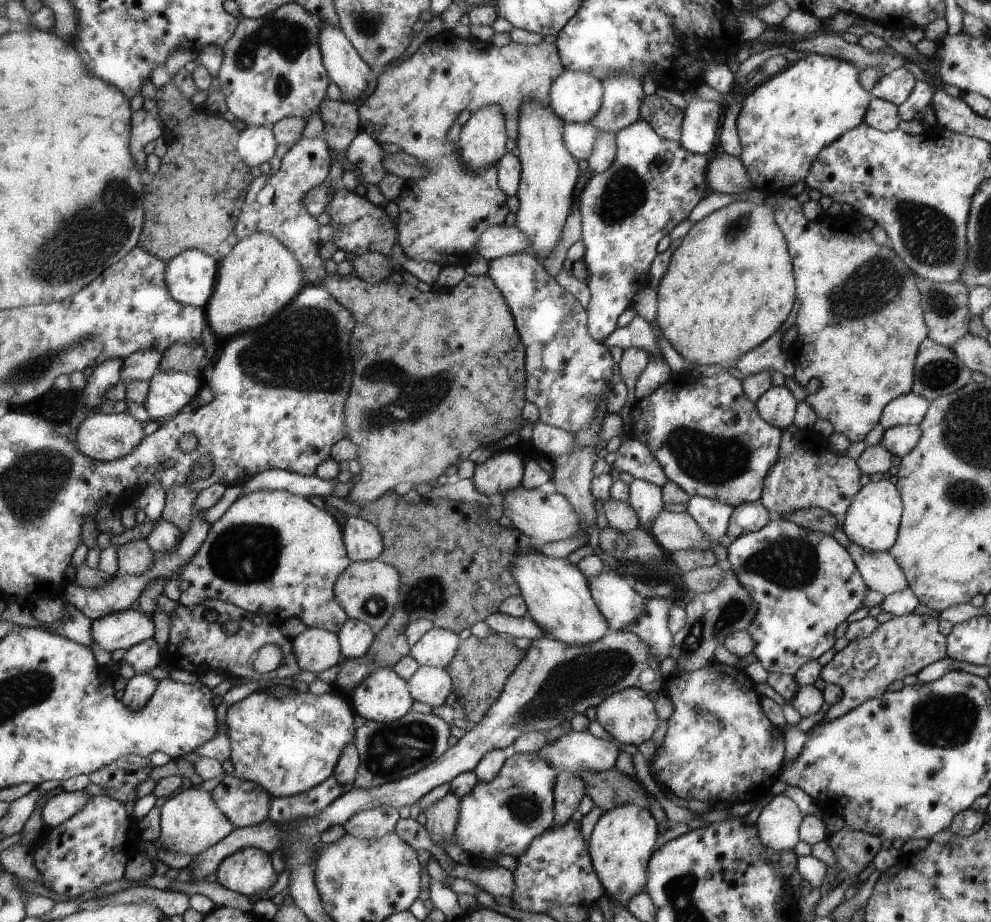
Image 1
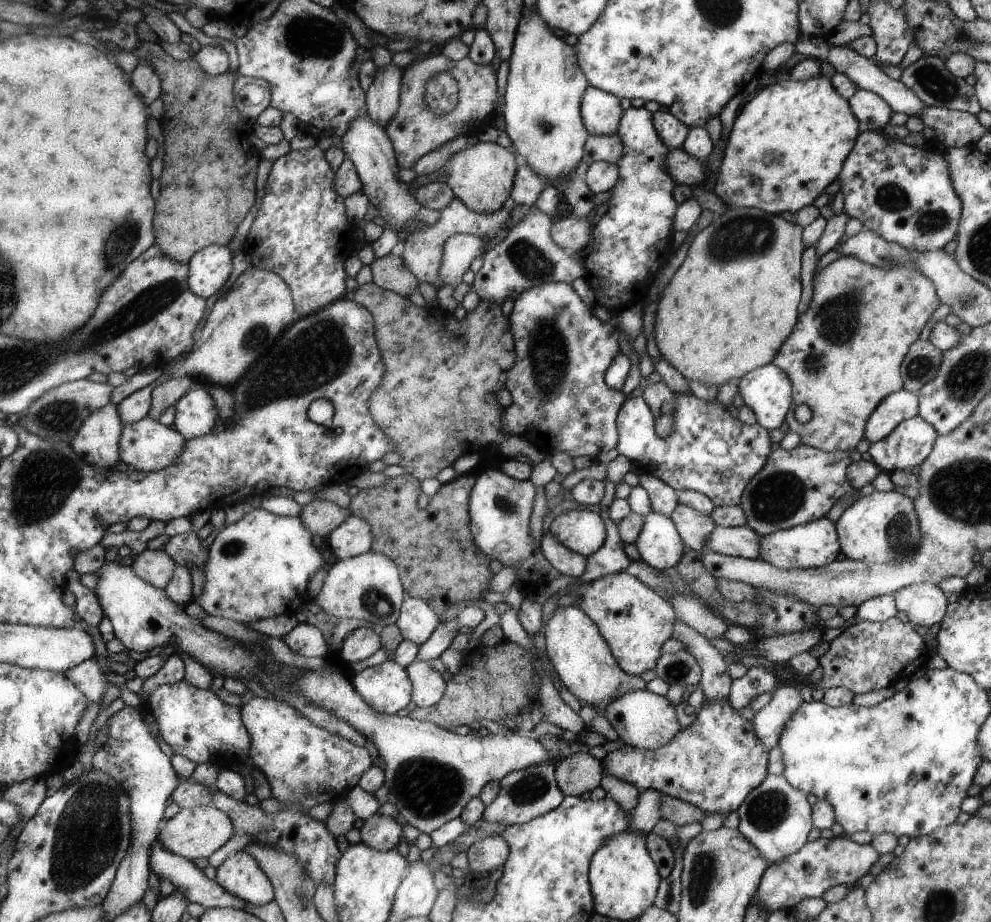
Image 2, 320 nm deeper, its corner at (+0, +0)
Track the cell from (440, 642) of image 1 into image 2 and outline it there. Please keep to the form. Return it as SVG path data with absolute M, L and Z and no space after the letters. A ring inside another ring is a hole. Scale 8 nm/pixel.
M405 597L395 626L402 639L421 646L438 628L439 623L439 617L435 616L426 602L419 598Z

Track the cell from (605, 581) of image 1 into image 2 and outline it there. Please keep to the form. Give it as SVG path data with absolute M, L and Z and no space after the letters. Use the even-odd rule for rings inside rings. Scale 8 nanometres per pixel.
M548 531L542 534L539 544L540 552L559 574L577 578L587 568L586 557L580 556L559 544L559 541L555 540Z

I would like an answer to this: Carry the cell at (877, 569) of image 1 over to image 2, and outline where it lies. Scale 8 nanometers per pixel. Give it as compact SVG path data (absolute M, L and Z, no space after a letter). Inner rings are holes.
M928 582L913 583L907 587L899 588L892 593L898 612L903 612L912 624L917 626L930 627L935 622L940 622L947 610L947 600L945 599L948 594L944 593L938 585Z

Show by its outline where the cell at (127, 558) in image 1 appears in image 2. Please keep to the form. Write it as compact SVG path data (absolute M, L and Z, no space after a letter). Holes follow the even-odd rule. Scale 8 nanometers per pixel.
M148 549L141 552L131 566L139 578L143 578L151 586L166 590L173 578L175 564L167 552Z

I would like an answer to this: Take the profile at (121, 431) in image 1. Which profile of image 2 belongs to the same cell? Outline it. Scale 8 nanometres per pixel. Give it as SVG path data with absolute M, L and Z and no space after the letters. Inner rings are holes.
M147 416L138 423L124 425L120 456L124 463L130 464L137 471L165 471L167 467L178 462L188 442L186 436L183 436L183 433L180 433L176 428L169 428L153 417Z

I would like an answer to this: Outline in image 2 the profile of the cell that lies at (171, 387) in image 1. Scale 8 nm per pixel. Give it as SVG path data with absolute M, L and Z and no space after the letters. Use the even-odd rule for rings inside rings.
M200 383L175 406L177 412L174 426L188 441L209 435L215 424L221 422L214 396Z

